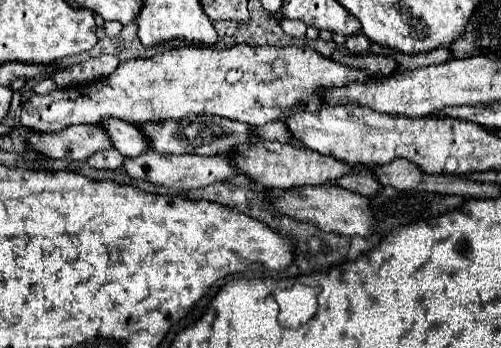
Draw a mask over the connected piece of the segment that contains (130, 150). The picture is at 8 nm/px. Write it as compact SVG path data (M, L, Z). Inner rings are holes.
M102 119L98 127L104 127L106 135L114 143L114 149L120 151L124 157L136 157L150 147L148 139L140 133L138 127L130 123L122 123L120 119Z

